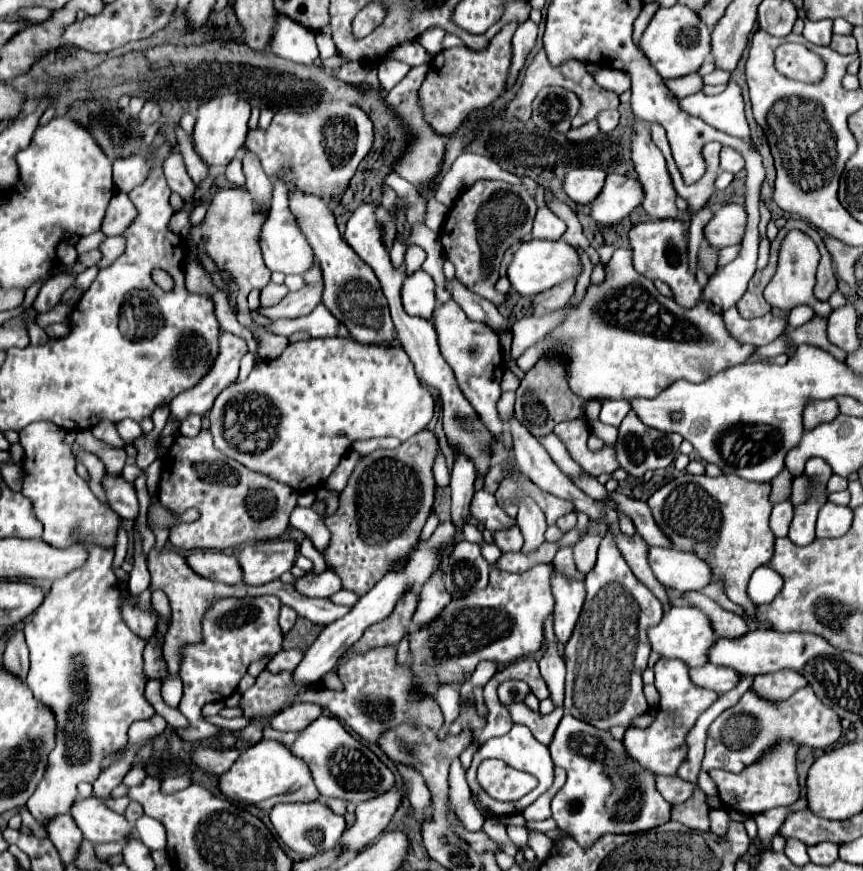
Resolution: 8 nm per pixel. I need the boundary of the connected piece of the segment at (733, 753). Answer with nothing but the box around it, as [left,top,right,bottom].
[702,685,840,773]

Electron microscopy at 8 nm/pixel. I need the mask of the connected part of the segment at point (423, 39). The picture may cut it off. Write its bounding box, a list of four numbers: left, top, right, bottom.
[418,29,444,55]

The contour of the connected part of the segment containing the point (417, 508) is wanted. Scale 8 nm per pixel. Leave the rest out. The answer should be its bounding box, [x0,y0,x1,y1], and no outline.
[324,431,438,595]

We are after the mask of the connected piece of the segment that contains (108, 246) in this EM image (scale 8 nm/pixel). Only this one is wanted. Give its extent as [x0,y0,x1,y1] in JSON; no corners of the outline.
[98,237,124,267]

